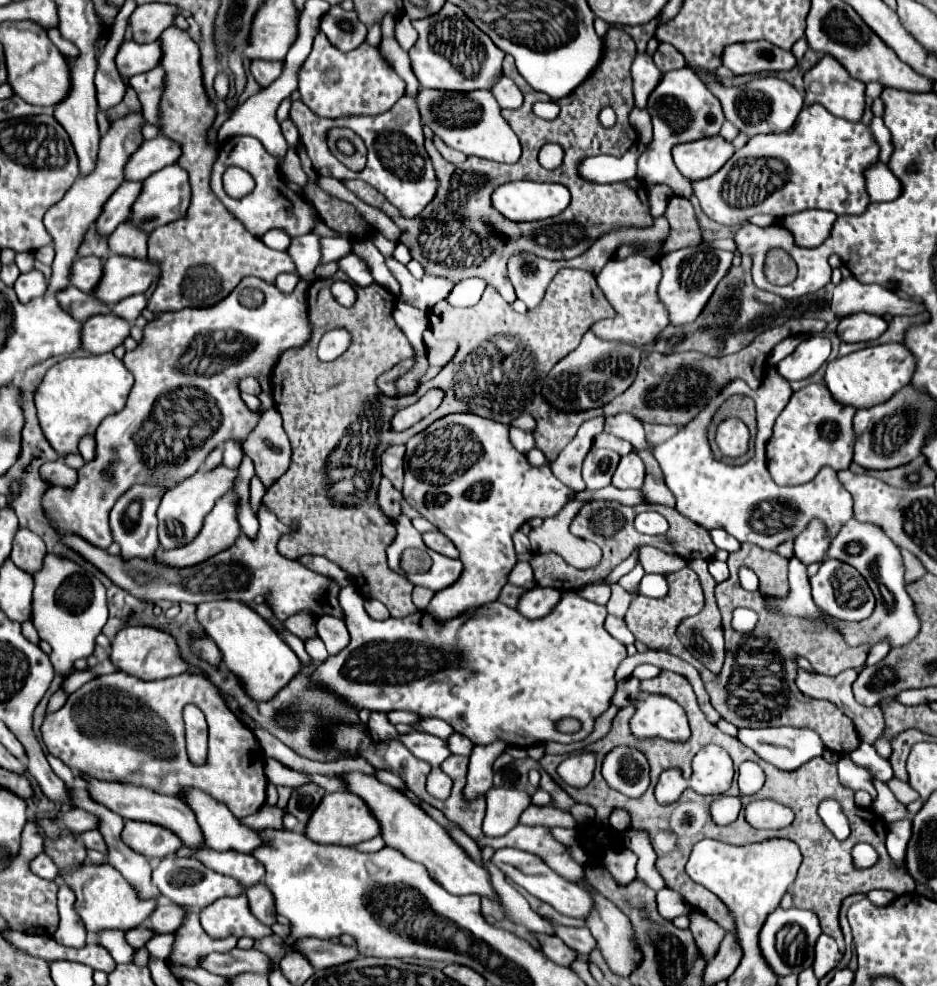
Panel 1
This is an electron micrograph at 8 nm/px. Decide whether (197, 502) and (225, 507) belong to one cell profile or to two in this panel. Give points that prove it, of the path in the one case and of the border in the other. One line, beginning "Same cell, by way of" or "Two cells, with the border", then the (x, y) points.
Two cells, with the border (161, 549), (176, 549), (191, 543), (201, 532), (205, 517), (213, 510), (214, 504), (223, 495), (230, 492)

